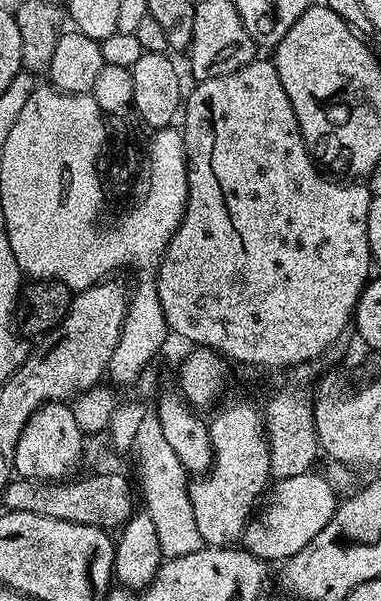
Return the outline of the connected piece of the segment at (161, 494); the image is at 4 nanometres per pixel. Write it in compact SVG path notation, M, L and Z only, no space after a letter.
M145 412L142 416L132 450L136 454L136 470L140 473L140 486L144 492L143 509L154 522L163 557L181 558L183 554L198 552L202 543L190 504L190 473L178 460L174 448L170 448L156 412Z

